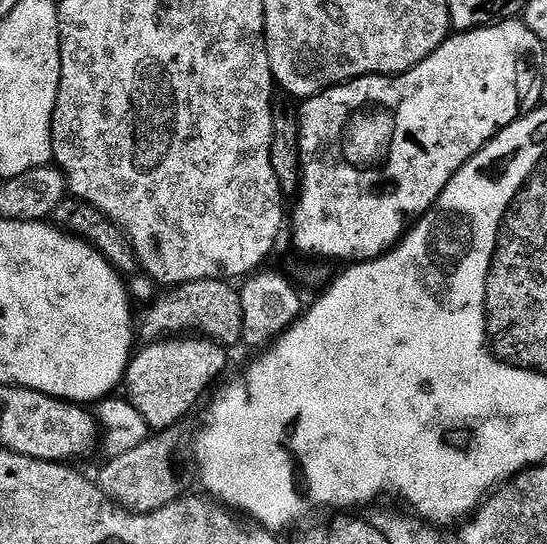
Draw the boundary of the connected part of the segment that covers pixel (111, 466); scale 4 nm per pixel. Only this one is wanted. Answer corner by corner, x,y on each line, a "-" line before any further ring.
147,441
136,449
128,451
124,457
115,457
99,469
97,484
104,498
116,505
137,513
149,513
163,508
172,500
171,484
175,477
171,474
171,449
163,441

